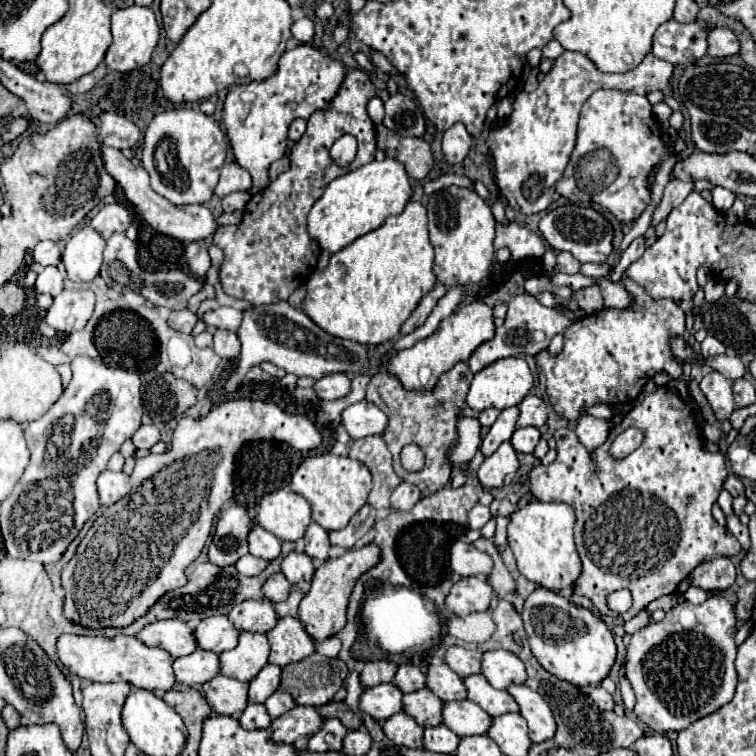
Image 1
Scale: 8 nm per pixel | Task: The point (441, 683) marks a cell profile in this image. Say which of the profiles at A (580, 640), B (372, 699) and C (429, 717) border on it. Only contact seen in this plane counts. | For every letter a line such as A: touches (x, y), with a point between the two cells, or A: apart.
A: apart
B: apart
C: touches (435, 694)

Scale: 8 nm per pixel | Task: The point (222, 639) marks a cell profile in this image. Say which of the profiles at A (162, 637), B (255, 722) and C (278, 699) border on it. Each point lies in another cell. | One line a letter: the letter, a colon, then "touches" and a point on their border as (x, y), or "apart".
A: touches (194, 637)
B: apart
C: apart

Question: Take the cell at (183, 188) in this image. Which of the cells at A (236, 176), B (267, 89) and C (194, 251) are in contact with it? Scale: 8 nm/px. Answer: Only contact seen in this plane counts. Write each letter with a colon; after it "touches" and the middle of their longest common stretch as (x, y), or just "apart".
A: touches (219, 176)
B: touches (224, 133)
C: apart

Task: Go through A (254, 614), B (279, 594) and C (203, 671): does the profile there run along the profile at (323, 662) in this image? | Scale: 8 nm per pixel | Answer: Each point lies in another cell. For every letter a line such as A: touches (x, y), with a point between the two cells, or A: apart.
A: apart
B: apart
C: apart

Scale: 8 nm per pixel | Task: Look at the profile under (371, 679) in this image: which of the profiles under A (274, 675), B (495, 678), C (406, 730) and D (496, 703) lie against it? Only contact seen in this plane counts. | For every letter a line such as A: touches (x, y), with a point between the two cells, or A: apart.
A: apart
B: apart
C: apart
D: apart

